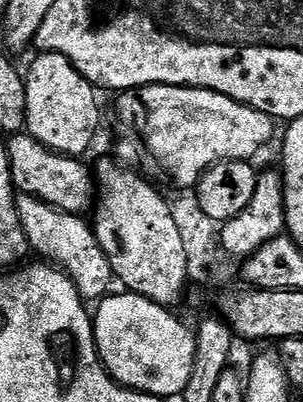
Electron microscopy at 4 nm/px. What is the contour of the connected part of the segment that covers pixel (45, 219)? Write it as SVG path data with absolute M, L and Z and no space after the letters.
M19 194L16 200L20 222L26 232L29 248L45 255L45 260L63 268L74 283L76 290L87 302L94 303L106 297L114 283L112 268L101 245L97 242L96 232L79 214L62 212L51 208L36 197Z

